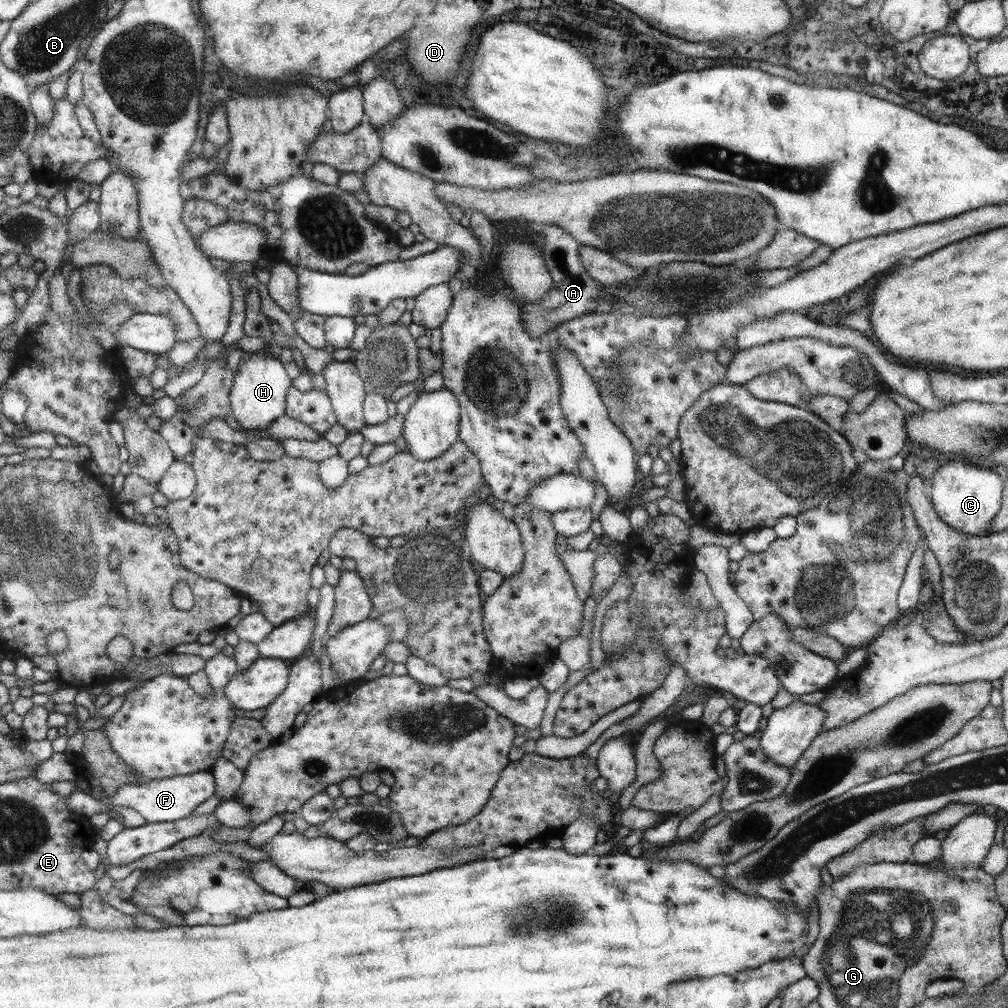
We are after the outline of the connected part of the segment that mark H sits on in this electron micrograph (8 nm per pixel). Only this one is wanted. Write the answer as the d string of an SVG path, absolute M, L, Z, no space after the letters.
M244 353L241 356L238 369L233 378L233 388L230 391L232 414L243 429L261 429L273 423L284 414L286 408L286 392L292 386L292 380L287 372L279 353L272 356L267 353Z

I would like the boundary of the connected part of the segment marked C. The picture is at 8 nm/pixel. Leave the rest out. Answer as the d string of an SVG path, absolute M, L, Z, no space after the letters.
M952 460L942 463L933 473L930 481L933 492L933 503L938 516L950 528L964 532L968 536L982 538L990 534L989 528L1000 508L1000 498L1003 497L1002 480L996 472L972 466L964 460Z

